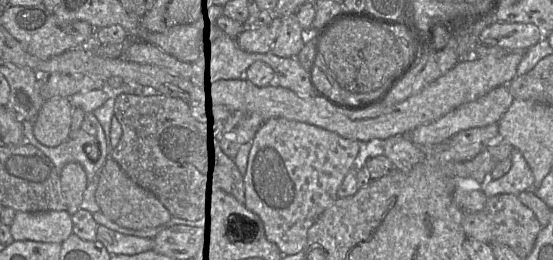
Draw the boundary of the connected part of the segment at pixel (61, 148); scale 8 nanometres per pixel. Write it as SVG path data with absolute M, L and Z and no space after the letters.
M91 113L87 117L92 124L92 131L87 133L81 129L71 132L68 138L60 145L47 147L39 143L33 134L33 121L23 120L23 132L26 143L39 149L52 162L59 174L69 162L76 162L82 166L87 178L87 184L96 176L96 161L100 156L100 147L97 140L97 119Z

